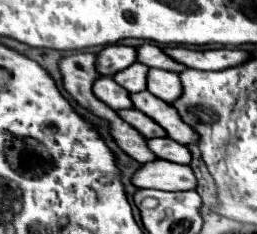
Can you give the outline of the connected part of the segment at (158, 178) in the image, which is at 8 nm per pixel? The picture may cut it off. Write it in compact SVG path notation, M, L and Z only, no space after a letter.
M155 159L139 167L131 183L137 189L159 189L159 191L189 191L195 189L195 175L189 165L175 165L163 159Z

